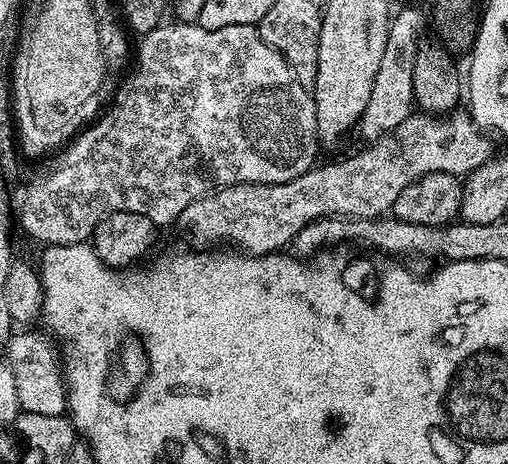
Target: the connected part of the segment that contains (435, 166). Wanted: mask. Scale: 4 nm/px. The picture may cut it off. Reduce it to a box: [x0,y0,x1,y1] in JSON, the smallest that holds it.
[176,110,491,256]

